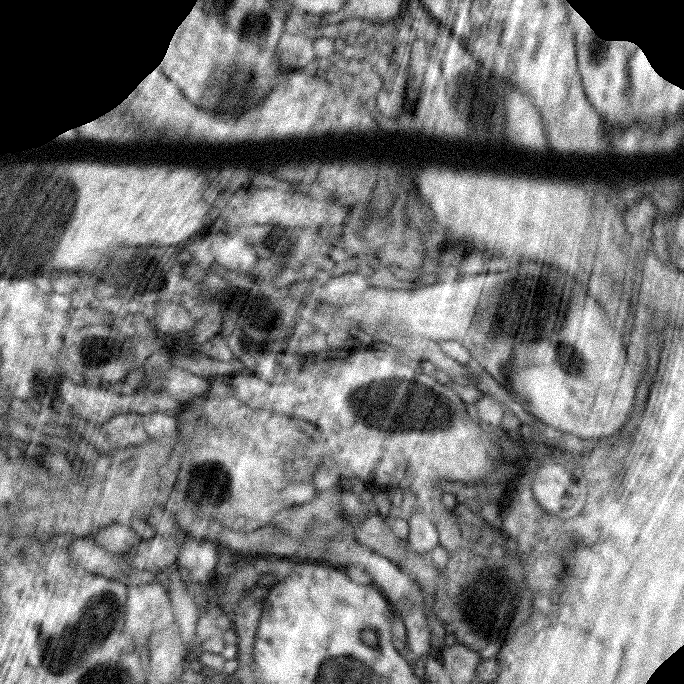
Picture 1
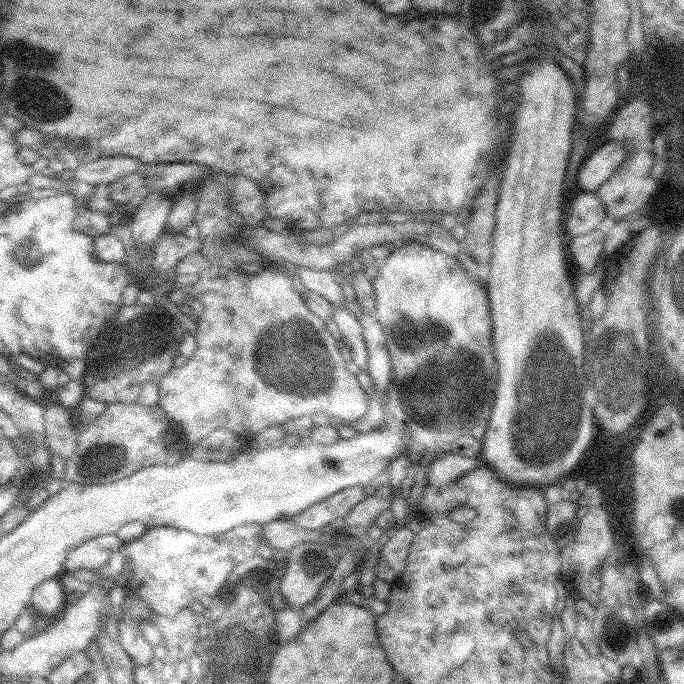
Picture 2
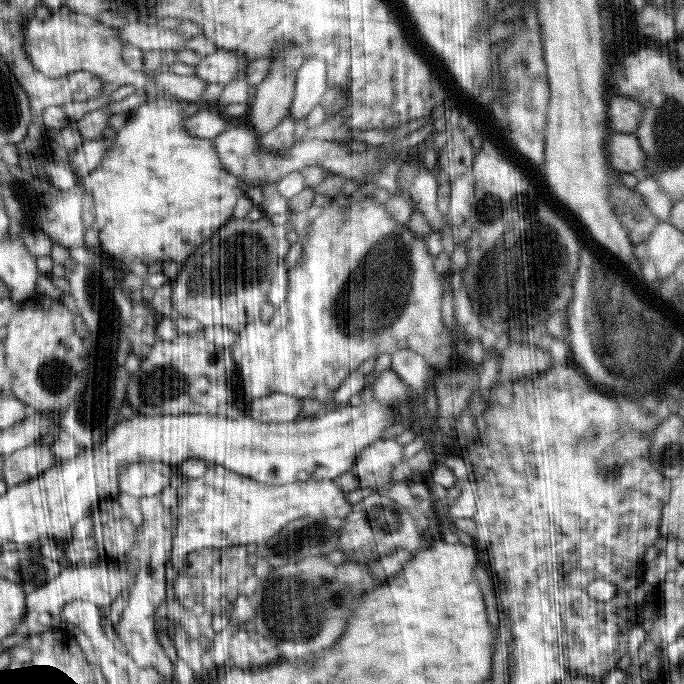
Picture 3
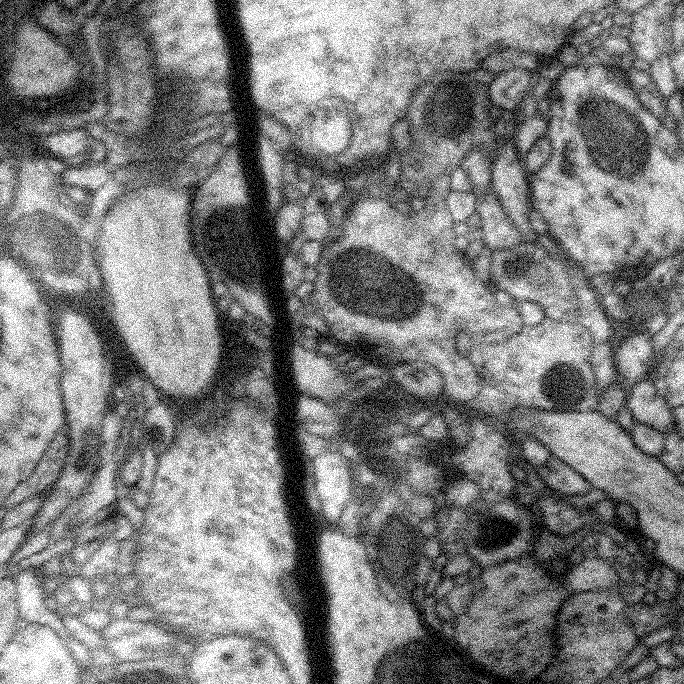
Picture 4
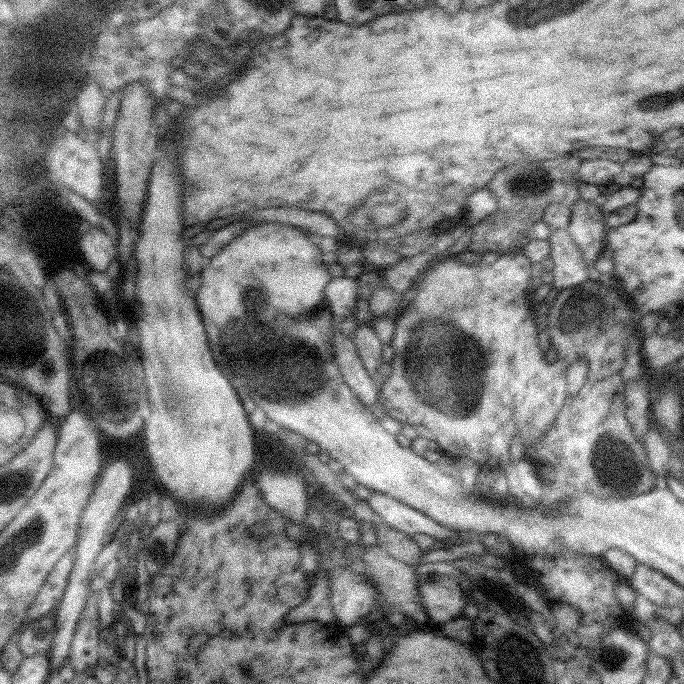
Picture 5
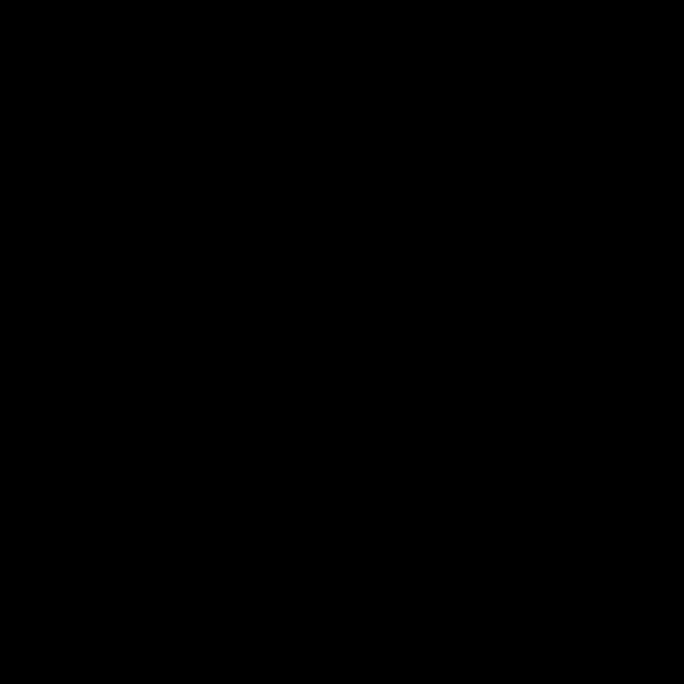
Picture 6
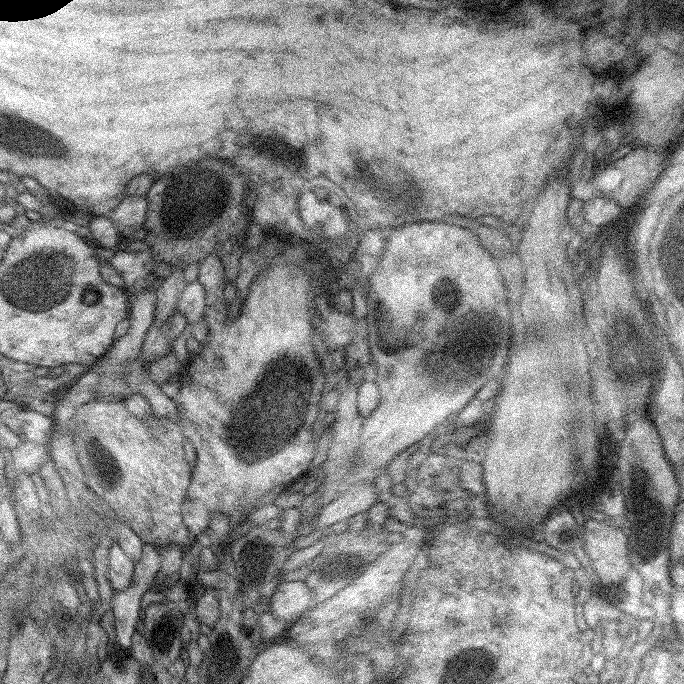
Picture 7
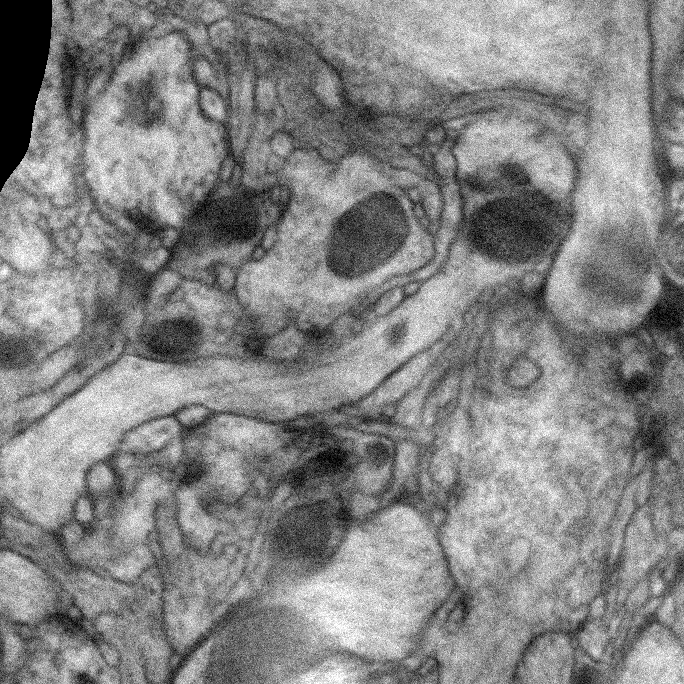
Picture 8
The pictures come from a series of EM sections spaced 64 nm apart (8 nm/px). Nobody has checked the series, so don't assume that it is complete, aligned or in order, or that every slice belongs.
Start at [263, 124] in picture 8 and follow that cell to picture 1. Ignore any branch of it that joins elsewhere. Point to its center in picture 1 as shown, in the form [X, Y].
[372, 531]

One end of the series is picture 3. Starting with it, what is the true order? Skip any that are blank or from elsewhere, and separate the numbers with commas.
3, 2, 8, 5, 4, 1, 7

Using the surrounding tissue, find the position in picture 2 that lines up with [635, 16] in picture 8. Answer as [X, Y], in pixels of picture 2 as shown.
[558, 120]

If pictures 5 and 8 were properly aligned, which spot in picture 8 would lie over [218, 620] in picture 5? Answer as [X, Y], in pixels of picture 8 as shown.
[554, 459]

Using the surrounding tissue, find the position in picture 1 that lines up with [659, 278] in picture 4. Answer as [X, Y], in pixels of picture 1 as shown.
[246, 615]

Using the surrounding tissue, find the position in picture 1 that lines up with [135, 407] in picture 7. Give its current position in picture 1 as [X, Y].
[299, 491]

